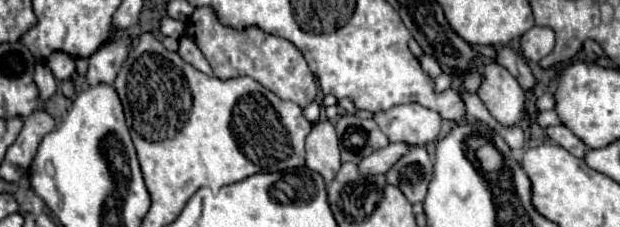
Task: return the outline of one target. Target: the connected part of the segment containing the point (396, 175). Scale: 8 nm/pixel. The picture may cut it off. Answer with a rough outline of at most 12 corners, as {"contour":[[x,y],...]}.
{"contour":[[409,148],[385,174],[405,198],[423,202],[433,158]]}

